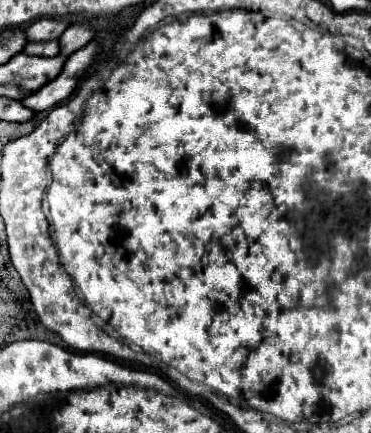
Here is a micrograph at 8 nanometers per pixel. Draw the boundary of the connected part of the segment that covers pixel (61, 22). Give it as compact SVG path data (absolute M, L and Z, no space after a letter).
M37 19L35 23L31 23L25 31L25 37L27 41L53 41L53 39L59 39L61 33L69 27L69 21L67 19Z

